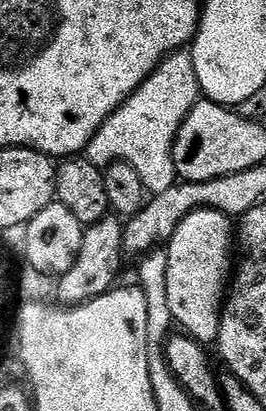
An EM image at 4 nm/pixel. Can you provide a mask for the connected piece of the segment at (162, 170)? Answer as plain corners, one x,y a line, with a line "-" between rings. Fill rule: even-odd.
185,49
173,52
135,93
125,99
118,111
105,118
95,137
91,137
85,146
84,158
102,169
112,163
127,163
137,171
148,194
166,192
177,181
173,161
174,139
187,113
200,99
192,54

